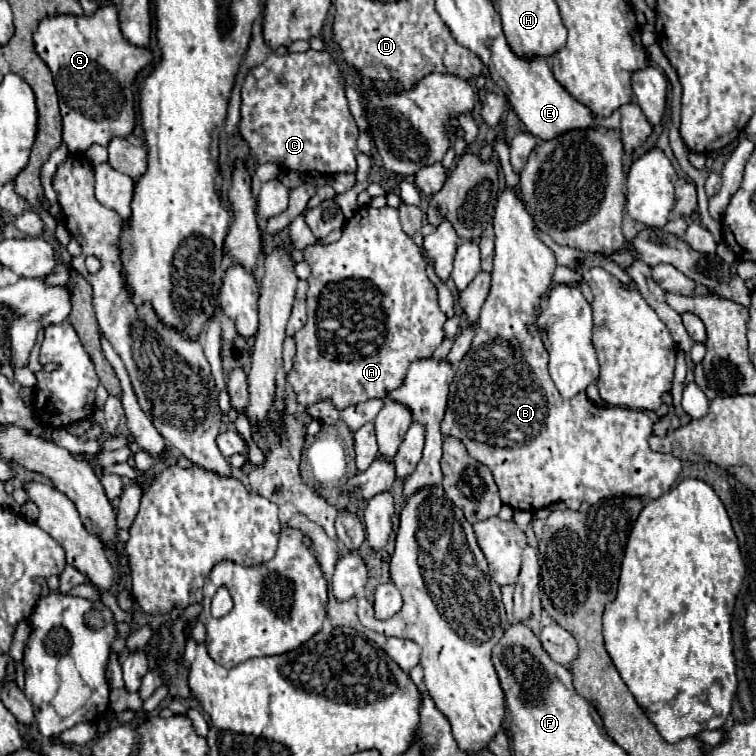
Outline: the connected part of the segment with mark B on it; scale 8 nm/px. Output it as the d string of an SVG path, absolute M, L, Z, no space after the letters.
M504 190L498 198L494 214L496 254L492 270L492 288L482 306L478 332L472 348L460 360L452 380L448 410L442 420L442 434L458 438L468 454L490 468L500 490L502 504L514 510L538 512L556 502L578 510L580 502L596 504L604 498L632 496L642 500L656 500L678 478L682 464L672 454L652 452L648 438L652 434L652 420L642 410L632 408L602 408L586 398L584 392L572 400L564 400L548 374L548 352L540 338L536 318L540 314L542 298L552 288L552 274L556 258L534 234L534 222L526 212L522 200L512 190Z

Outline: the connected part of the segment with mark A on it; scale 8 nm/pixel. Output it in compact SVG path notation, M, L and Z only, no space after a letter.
M362 206L354 212L354 216L346 222L344 230L342 230L342 238L334 244L312 244L304 248L304 260L310 264L310 278L308 278L308 322L300 328L300 332L294 334L296 340L296 356L294 356L294 366L290 370L290 384L294 388L294 392L298 394L298 402L304 408L310 408L318 402L332 402L332 406L336 410L344 410L348 406L372 400L372 398L380 398L384 400L392 390L400 388L408 366L412 360L424 358L424 356L432 356L434 350L442 344L444 340L444 322L446 322L446 314L438 308L438 298L436 298L436 288L434 284L428 280L426 276L426 264L422 260L420 248L402 232L400 228L400 218L398 218L398 210L394 208L372 208L372 206Z

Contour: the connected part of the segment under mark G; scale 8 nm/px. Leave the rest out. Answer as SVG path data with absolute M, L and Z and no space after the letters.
M100 8L92 16L50 16L34 32L38 56L52 70L58 82L60 110L64 122L62 140L70 152L86 152L92 144L106 146L112 138L128 138L134 132L134 80L154 54L148 48L130 44L120 32L118 8Z

